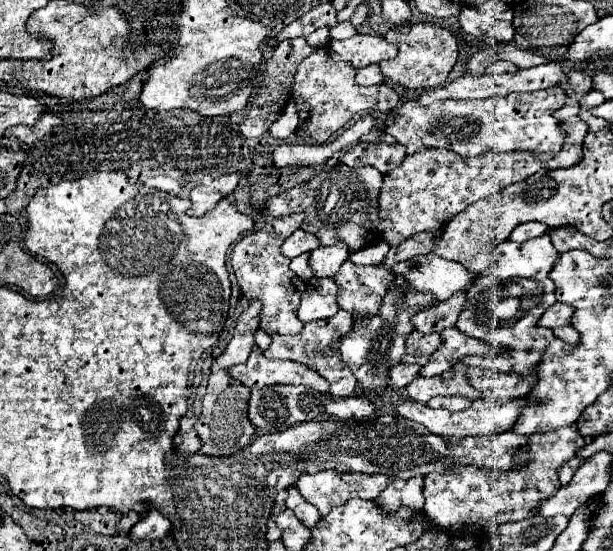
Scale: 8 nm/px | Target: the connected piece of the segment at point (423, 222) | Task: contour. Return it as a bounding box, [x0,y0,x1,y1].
[379,116,587,246]

